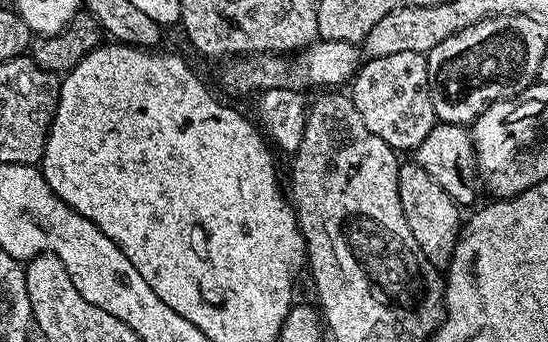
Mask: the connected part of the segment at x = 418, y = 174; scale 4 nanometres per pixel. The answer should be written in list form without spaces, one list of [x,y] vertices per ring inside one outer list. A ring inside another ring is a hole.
[[[407,160],[401,162],[399,168],[399,204],[403,204],[403,216],[407,220],[407,228],[411,228],[411,233],[415,235],[415,241],[431,260],[431,264],[436,270],[448,271],[451,260],[455,256],[455,248],[463,233],[463,210],[458,206],[455,199],[423,168],[419,168],[416,161]]]

